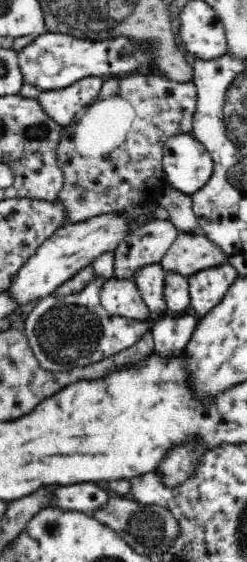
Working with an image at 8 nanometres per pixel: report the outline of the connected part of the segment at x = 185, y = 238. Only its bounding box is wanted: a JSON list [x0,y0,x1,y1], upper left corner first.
[160,231,228,277]

